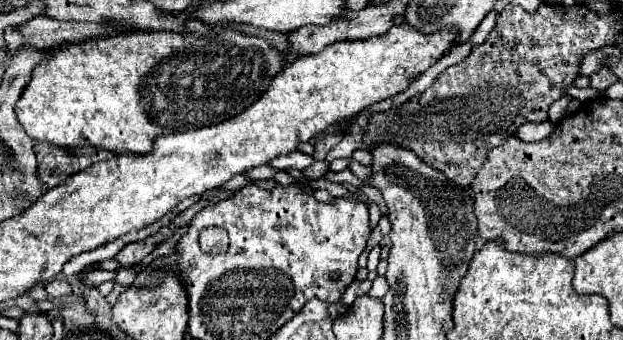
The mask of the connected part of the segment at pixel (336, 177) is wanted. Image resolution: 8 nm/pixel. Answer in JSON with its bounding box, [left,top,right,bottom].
[326,171,364,187]

